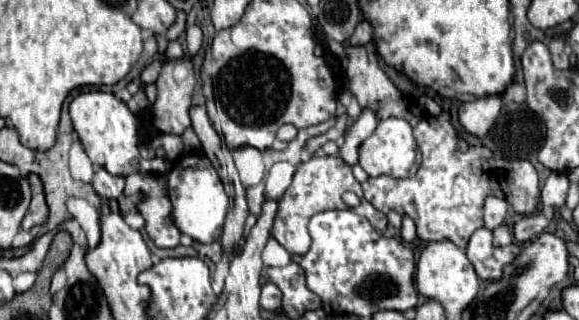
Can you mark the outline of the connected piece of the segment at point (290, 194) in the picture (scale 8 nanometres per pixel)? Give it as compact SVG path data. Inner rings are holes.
M313 155L309 161L301 163L295 171L295 177L291 181L291 185L287 187L283 199L279 201L279 209L275 215L275 223L271 229L271 235L289 251L295 255L305 255L309 251L311 245L311 237L307 233L307 223L315 213L321 211L329 211L329 209L345 209L347 205L343 203L343 193L353 191L357 197L361 197L361 205L355 209L357 213L361 213L363 217L369 219L369 223L379 231L385 233L387 229L387 217L385 213L377 211L371 203L363 201L363 193L361 193L361 183L353 177L353 171L347 163L343 163L343 159L339 155Z

